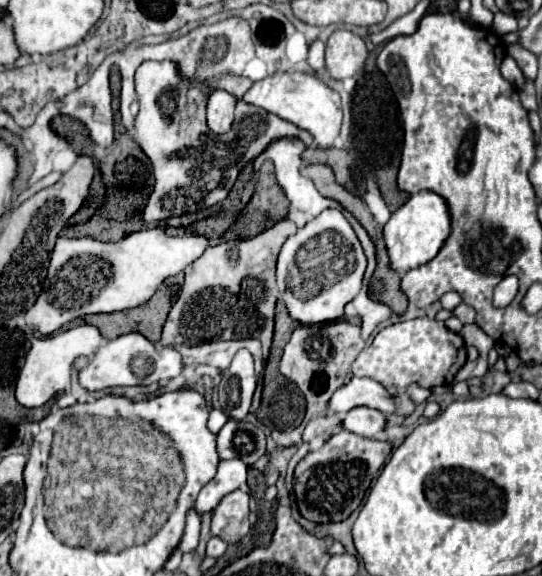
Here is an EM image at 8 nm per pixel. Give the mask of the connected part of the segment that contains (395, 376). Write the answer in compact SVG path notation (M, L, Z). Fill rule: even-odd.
M415 318L381 330L371 346L367 346L353 362L353 376L367 376L383 384L395 400L395 414L409 416L415 410L415 404L407 394L409 384L417 382L421 388L447 386L453 382L457 370L465 364L465 356L467 350L463 338L457 332L451 332L445 322Z

